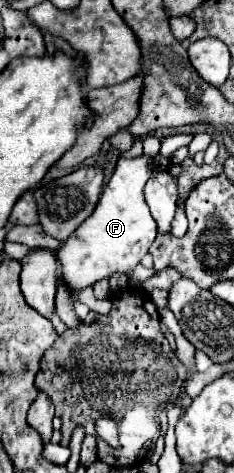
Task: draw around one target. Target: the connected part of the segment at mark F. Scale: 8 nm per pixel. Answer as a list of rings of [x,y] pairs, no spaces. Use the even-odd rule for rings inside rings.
[[[143,154],[137,158],[121,158],[115,164],[115,172],[105,186],[101,200],[93,214],[69,236],[63,248],[57,250],[59,276],[69,284],[73,292],[85,286],[93,286],[101,278],[109,278],[115,272],[127,274],[149,252],[157,236],[157,222],[153,220],[149,206],[145,204],[143,188],[153,170],[153,158]]]

